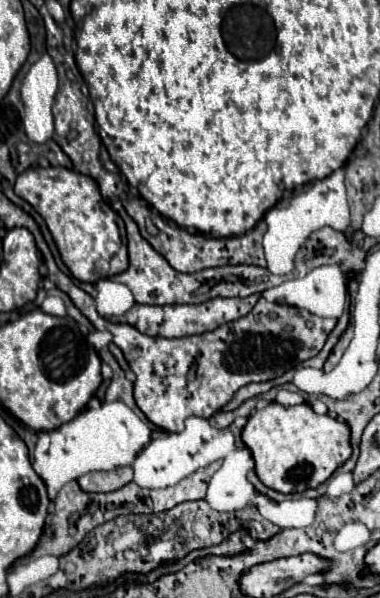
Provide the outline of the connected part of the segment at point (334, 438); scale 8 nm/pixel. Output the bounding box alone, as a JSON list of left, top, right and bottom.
[242,403,350,493]

